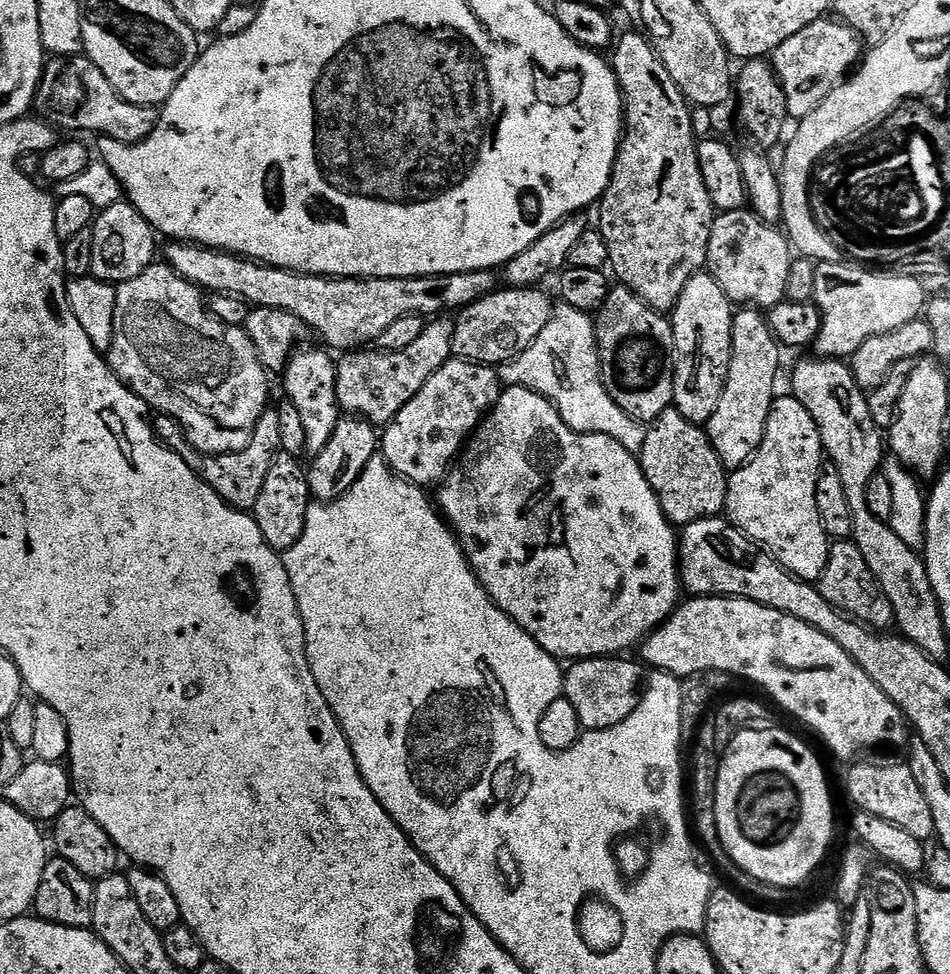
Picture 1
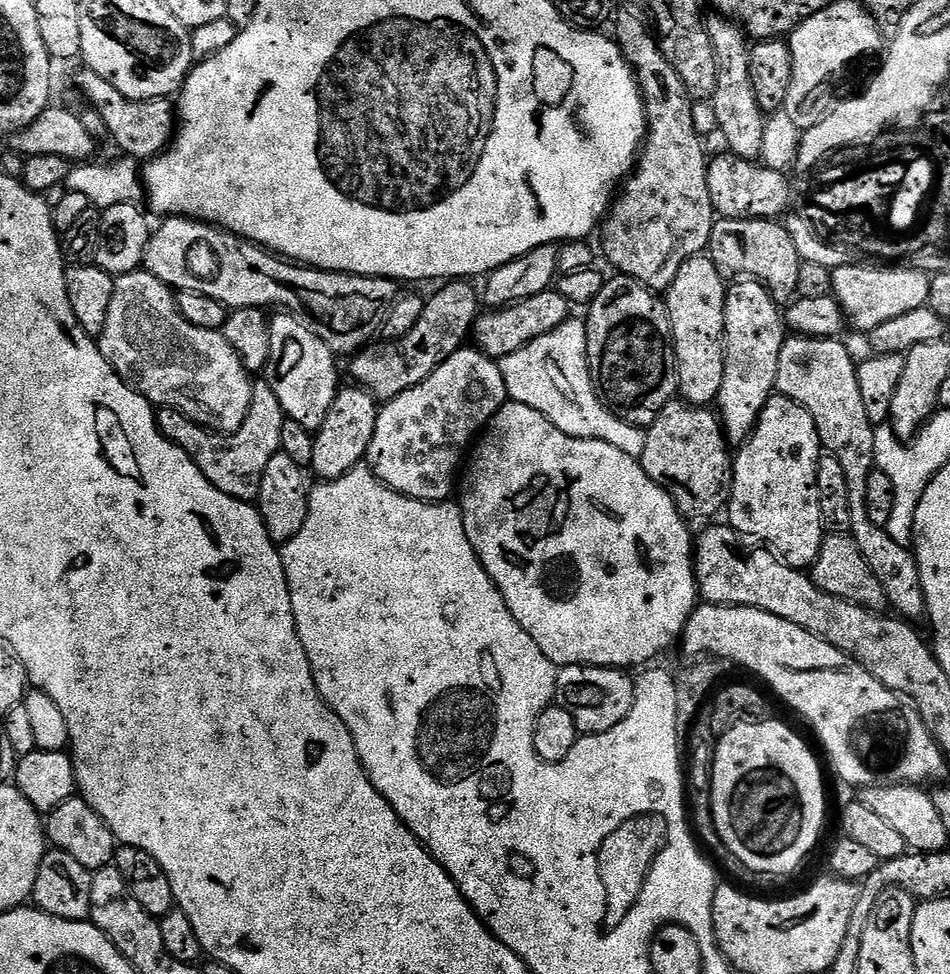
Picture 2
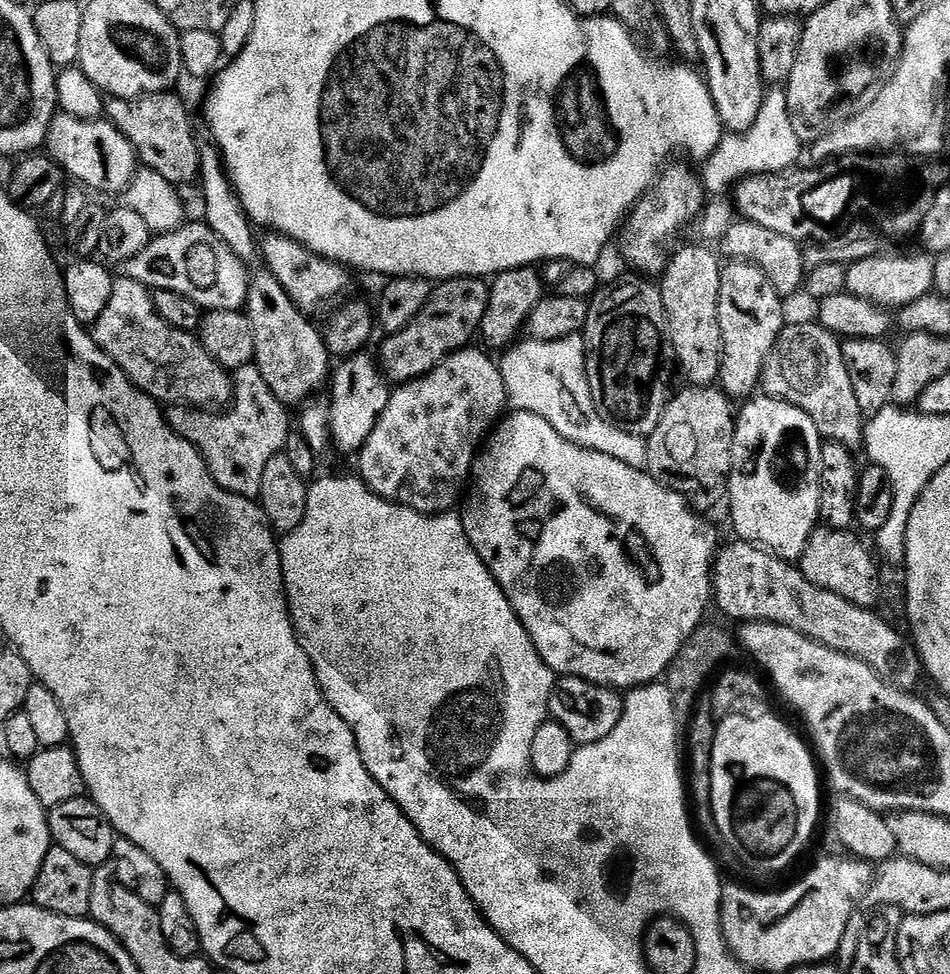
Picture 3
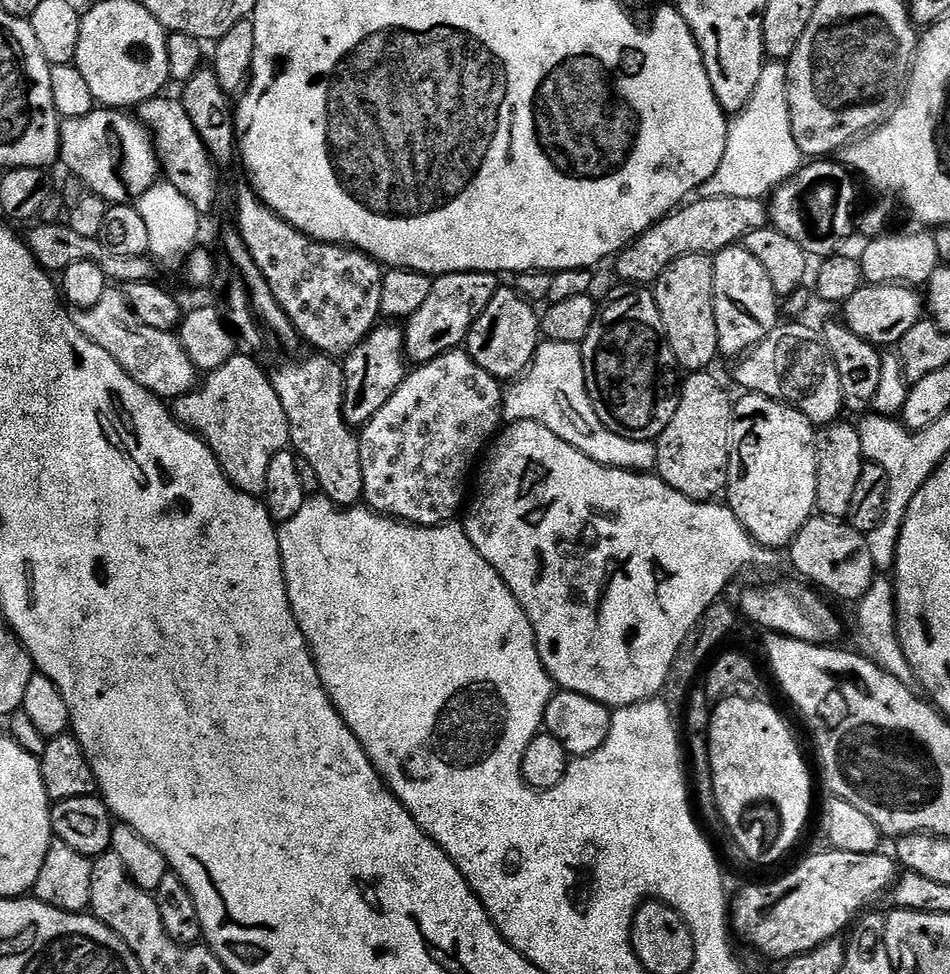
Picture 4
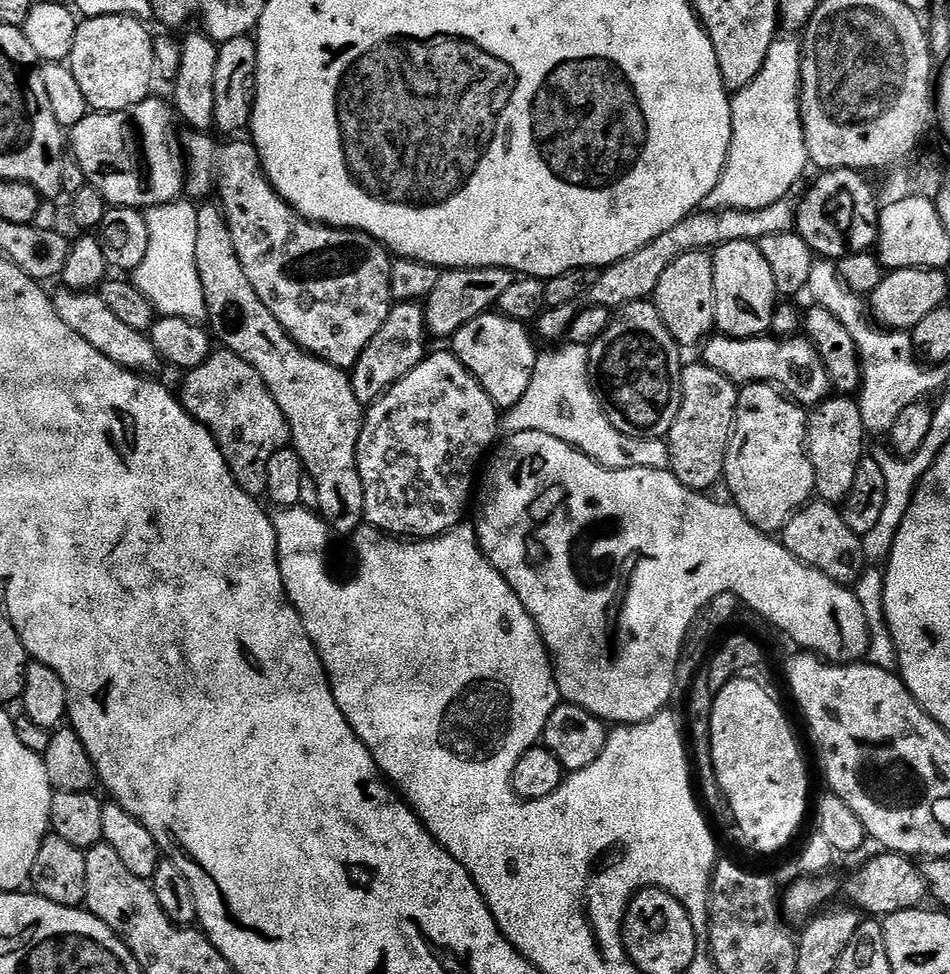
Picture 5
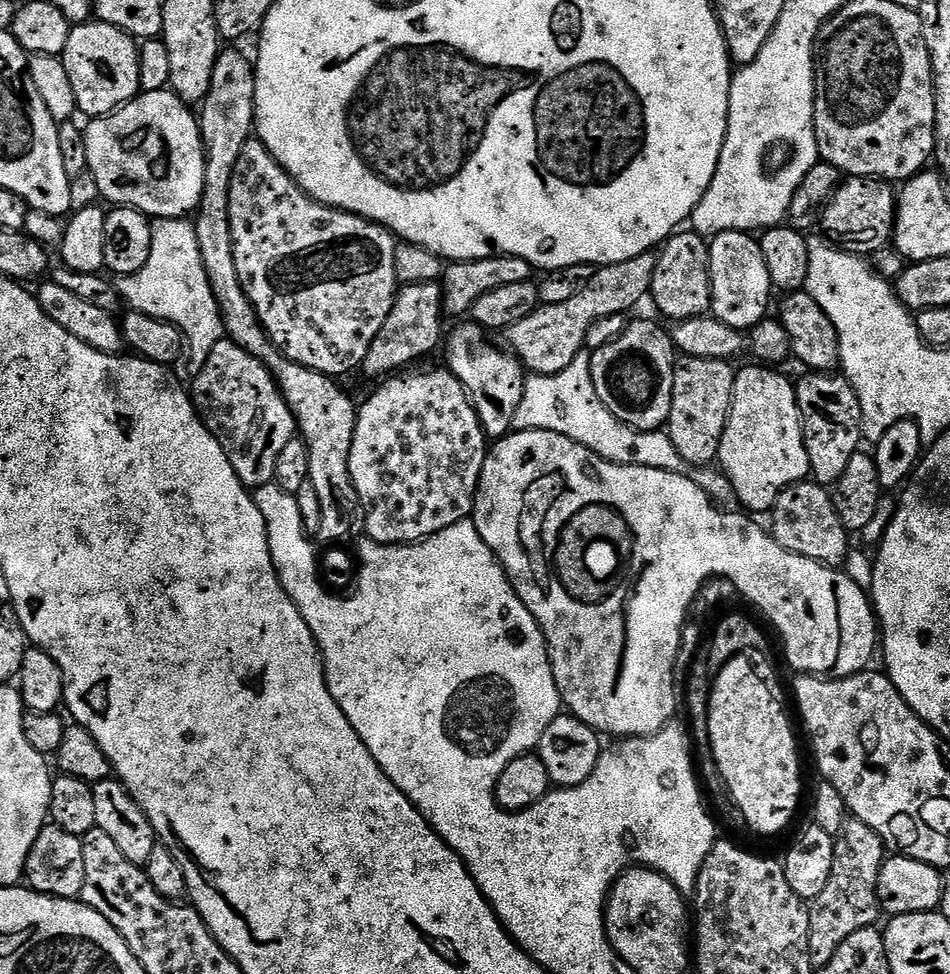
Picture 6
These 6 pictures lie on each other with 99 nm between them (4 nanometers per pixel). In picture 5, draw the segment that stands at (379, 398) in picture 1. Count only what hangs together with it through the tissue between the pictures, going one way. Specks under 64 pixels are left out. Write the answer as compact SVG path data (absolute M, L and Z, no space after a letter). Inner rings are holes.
M458 268L441 271L438 286L430 290L424 304L424 317L428 323L429 337L451 338L466 322L478 318L482 313L495 309L498 298L510 287L513 273L506 268Z

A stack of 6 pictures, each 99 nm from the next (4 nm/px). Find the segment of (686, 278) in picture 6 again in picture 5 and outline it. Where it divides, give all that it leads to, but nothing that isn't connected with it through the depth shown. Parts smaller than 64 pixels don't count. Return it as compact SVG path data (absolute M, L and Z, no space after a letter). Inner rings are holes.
M697 250L674 258L674 262L662 270L662 278L658 278L654 303L666 330L670 330L681 349L688 350L695 344L696 347L703 345L716 328L714 266L711 255L707 251Z

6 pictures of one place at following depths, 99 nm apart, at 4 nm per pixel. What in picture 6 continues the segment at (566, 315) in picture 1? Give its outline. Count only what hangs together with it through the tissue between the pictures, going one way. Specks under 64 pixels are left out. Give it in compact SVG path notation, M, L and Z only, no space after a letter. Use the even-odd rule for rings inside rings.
M591 351L580 352L558 374L549 376L529 375L524 382L522 403L518 406L518 414L514 414L513 429L531 430L541 428L554 434L562 434L598 454L611 464L622 466L646 466L654 470L667 472L689 471L688 465L674 450L674 442L670 442L667 431L640 432L636 428L626 426L598 398L598 390L594 390L594 382L590 374Z

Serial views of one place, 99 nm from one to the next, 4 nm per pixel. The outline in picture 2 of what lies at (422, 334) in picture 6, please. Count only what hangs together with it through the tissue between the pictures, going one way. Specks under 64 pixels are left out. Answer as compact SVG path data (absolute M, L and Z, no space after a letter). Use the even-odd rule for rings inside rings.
M359 386L341 387L334 398L334 406L330 406L330 414L326 414L326 422L312 437L314 442L314 458L311 475L317 481L337 480L342 474L350 474L354 466L365 463L370 450L370 438L374 438L374 426L378 422L380 408L375 396Z

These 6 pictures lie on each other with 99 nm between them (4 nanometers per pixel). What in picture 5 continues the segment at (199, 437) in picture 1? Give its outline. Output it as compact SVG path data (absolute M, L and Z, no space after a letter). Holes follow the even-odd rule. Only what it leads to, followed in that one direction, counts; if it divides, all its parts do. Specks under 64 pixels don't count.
M63 286L57 288L57 292L51 293L52 305L54 310L58 310L58 318L62 318L62 322L66 322L74 334L82 334L82 338L86 338L94 350L106 354L106 358L118 366L141 374L155 373L158 357L151 339L145 333L130 330L130 326L123 324L95 291L75 292Z

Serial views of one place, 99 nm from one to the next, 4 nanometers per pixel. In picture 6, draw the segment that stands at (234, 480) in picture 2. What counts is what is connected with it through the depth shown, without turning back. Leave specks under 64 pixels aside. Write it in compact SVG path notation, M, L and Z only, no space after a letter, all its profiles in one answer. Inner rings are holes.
M225 338L210 350L210 358L206 358L195 375L190 383L192 405L210 434L218 438L222 450L226 450L234 474L238 474L249 490L273 483L278 454L282 454L286 442L294 439L298 429L294 414L270 370L258 362L258 358L246 354L242 346Z

